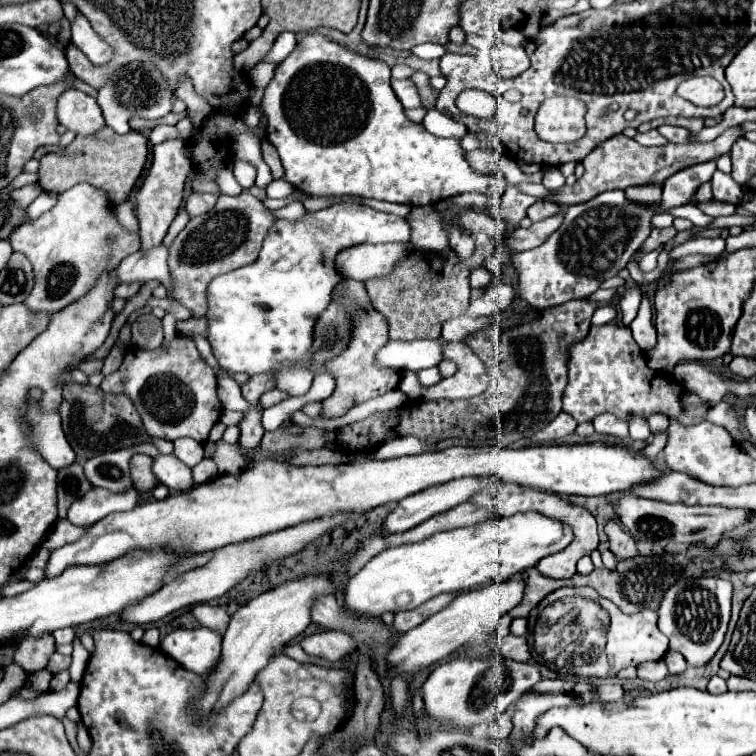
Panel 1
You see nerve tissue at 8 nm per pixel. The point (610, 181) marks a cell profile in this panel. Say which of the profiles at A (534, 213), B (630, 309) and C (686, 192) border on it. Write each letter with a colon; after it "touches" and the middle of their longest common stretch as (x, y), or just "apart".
A: touches (551, 200)
B: apart
C: touches (687, 167)

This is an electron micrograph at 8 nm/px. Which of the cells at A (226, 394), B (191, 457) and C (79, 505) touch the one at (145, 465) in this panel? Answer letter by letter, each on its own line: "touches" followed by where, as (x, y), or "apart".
A: apart
B: apart
C: touches (137, 489)

